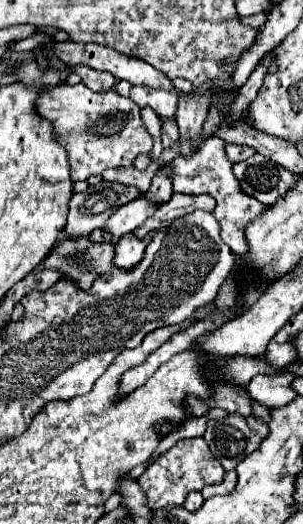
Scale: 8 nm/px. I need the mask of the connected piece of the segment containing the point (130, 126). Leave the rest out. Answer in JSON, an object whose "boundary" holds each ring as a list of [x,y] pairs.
{"boundary":[[[83,83],[57,85],[39,95],[35,111],[53,125],[55,141],[65,147],[71,161],[71,181],[87,181],[89,175],[101,175],[109,167],[131,167],[137,155],[149,153],[153,147],[139,107],[115,91],[95,93]]]}

